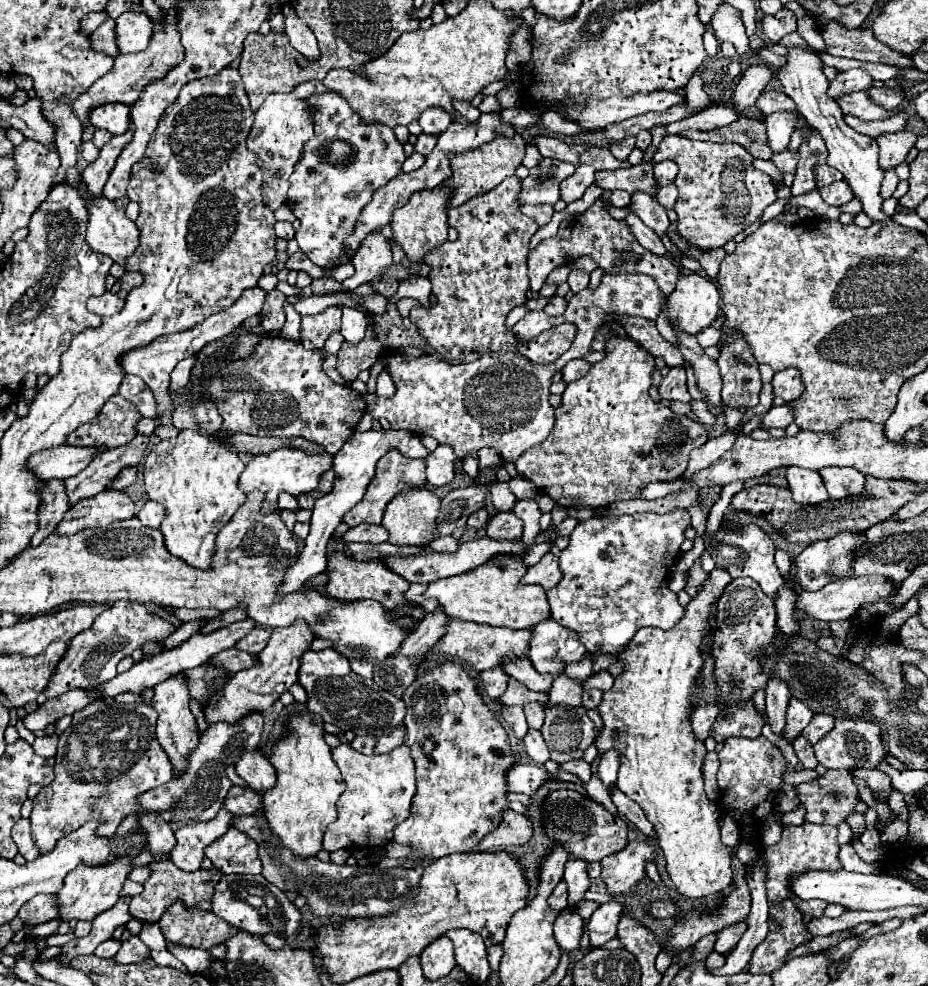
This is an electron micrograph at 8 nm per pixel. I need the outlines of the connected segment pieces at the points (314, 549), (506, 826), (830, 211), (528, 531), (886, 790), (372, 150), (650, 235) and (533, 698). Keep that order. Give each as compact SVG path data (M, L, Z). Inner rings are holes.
M371 428L367 432L353 432L353 436L349 436L349 440L343 444L343 448L333 456L333 470L335 470L333 490L327 492L325 496L321 496L317 500L317 504L313 506L311 532L305 538L305 548L299 554L297 564L287 570L281 592L295 592L307 580L311 580L313 576L317 576L325 570L325 566L327 566L327 548L325 546L327 546L333 530L343 520L345 512L349 512L353 508L353 504L357 504L361 500L361 496L365 494L365 488L369 486L369 480L373 480L373 476L375 476L375 464L389 450L399 450L403 456L409 456L409 458L425 458L429 454L429 450L423 448L421 438L413 432L393 430L393 428L389 428L389 430L373 430Z
M505 808L501 814L501 824L489 832L479 842L479 852L487 852L493 848L507 848L507 846L521 846L531 836L531 824L523 814L513 812L511 808Z
M817 188L801 196L793 196L789 204L806 207L812 210L816 217L823 220L837 220L841 213L839 207L832 208L824 203Z
M519 500L515 504L513 512L515 512L515 516L519 516L523 520L523 536L521 536L521 540L525 540L525 550L529 550L531 546L535 546L537 534L541 534L541 528L539 528L541 512L539 512L535 500Z
M855 770L853 771L853 778L860 778L869 784L869 790L875 798L881 798L883 802L889 802L889 796L893 792L891 788L891 780L885 772L879 770Z
M337 92L311 94L307 102L313 112L315 132L313 138L305 142L301 160L295 164L287 196L293 214L301 220L301 226L295 232L299 248L311 262L325 268L329 264L349 262L345 236L353 232L359 214L363 206L371 202L373 192L401 174L405 152L391 128L363 124L349 108L347 100Z
M625 206L623 210L627 212L625 224L629 224L631 232L637 236L637 242L639 242L641 246L649 248L651 252L655 252L655 254L659 254L659 256L665 256L667 252L665 252L665 246L663 246L661 238L659 238L659 236L657 236L649 226L645 226L645 224L639 220L639 216L633 216L633 208Z
M509 676L509 684L507 684L507 690L503 692L503 696L499 698L505 706L511 706L511 704L517 704L517 706L523 706L527 702L545 702L545 694L539 694L539 692L531 692L525 684L521 684L519 680L513 680L513 676Z

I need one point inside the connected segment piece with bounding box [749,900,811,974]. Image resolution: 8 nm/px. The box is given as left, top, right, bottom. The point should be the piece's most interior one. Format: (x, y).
(768, 956)

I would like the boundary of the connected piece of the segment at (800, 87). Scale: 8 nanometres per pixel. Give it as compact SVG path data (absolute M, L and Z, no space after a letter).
M791 46L787 48L787 56L785 56L785 64L779 66L775 70L777 80L783 86L783 92L793 98L793 102L797 104L797 112L801 112L801 116L813 124L815 130L819 130L819 134L823 136L827 150L829 150L829 160L827 164L837 168L845 182L849 184L849 188L853 190L853 196L863 204L863 212L873 220L873 222L889 222L893 220L891 216L887 216L883 212L883 198L881 198L881 182L883 182L883 170L879 168L877 160L879 160L879 148L877 148L877 140L869 138L865 134L855 132L853 128L849 128L843 120L843 112L837 106L837 102L827 94L829 88L829 80L823 74L823 60L821 60L821 52L813 50L813 48L803 48L803 46Z

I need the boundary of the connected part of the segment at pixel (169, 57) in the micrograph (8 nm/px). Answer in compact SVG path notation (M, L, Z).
M169 10L169 12L165 14L165 28L155 26L151 44L149 44L149 48L147 48L145 52L119 54L119 56L115 58L113 68L111 68L105 76L101 76L97 82L93 82L89 90L85 90L83 94L79 94L79 96L75 98L75 102L71 104L71 108L73 108L73 114L81 120L83 128L91 126L89 114L91 114L93 108L97 108L97 106L101 106L101 104L107 104L107 102L133 104L133 102L139 98L139 94L141 94L141 90L143 90L145 84L149 84L149 82L155 80L155 78L165 76L165 72L169 72L173 66L177 66L177 64L183 60L183 56L185 56L185 50L183 50L183 46L179 44L179 38L181 38L181 36L179 36L179 32L177 32L177 28L175 28L175 10Z

